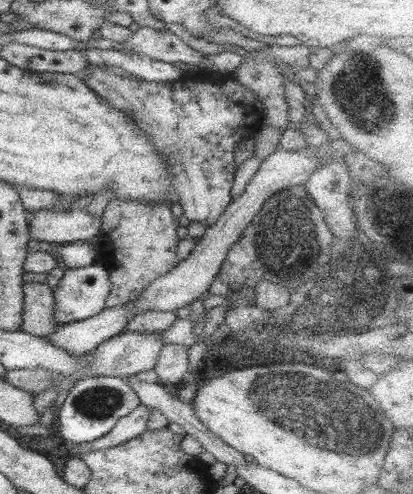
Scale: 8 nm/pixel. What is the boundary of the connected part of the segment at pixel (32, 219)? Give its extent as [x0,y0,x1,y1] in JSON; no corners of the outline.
[28,209,100,244]

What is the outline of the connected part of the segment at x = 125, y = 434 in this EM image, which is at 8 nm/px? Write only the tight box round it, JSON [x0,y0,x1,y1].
[69,405,152,456]

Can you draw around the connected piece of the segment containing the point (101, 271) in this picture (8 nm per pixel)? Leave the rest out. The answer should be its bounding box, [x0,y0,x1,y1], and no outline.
[53,264,112,324]

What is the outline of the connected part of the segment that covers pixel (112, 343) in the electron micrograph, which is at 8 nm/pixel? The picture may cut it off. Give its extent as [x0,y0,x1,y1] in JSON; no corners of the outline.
[88,331,164,377]

